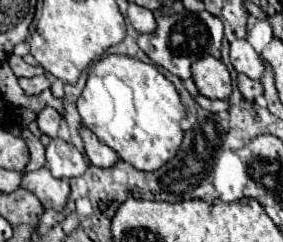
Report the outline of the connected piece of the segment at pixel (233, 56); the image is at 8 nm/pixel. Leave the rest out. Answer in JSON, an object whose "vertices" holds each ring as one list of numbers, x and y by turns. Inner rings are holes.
{"vertices":[[238,39,230,45,230,61,238,73,250,79,260,79,264,73,264,61,246,39]]}

